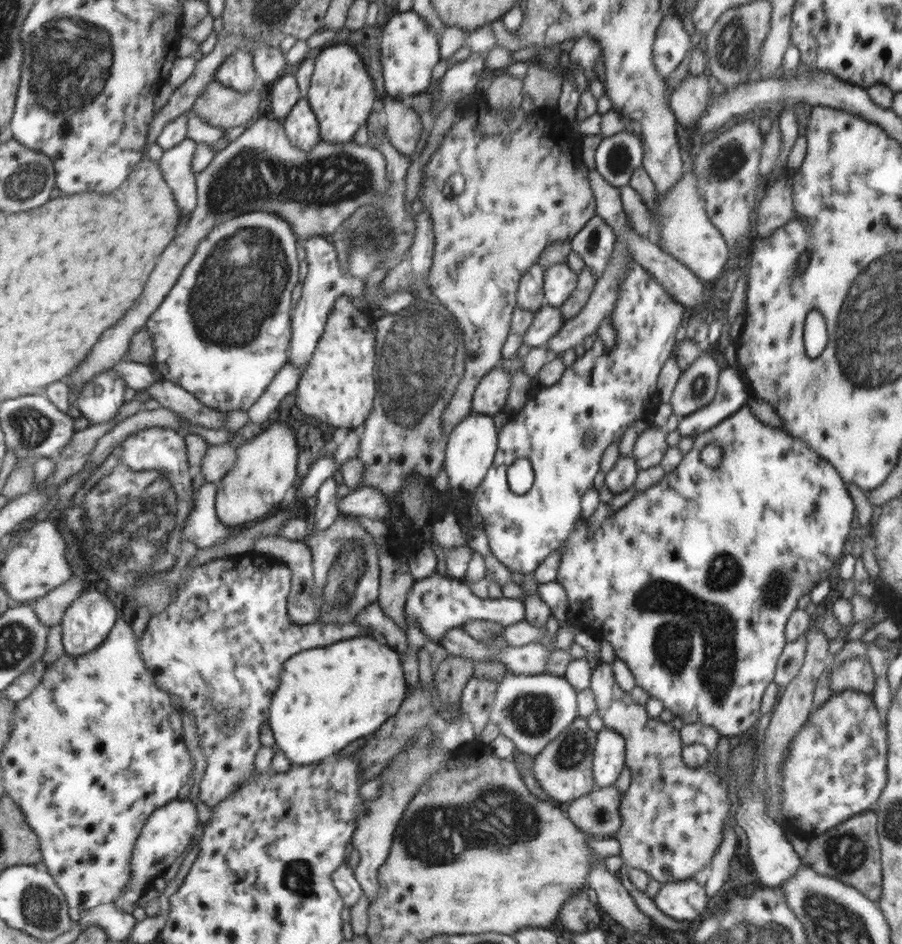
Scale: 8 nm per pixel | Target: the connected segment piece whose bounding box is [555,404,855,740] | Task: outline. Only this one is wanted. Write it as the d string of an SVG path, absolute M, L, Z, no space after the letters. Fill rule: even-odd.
M748 404L739 408L715 426L694 436L692 447L679 464L665 473L661 479L645 489L637 492L624 506L609 513L593 530L587 532L588 520L577 520L576 527L569 532L567 540L559 549L559 566L555 576L565 592L568 601L565 622L571 626L571 616L579 617L579 621L589 628L599 630L602 638L607 640L617 660L621 660L633 675L635 685L642 688L650 698L657 698L663 710L669 710L672 716L678 716L683 725L701 724L713 728L720 736L736 739L747 733L753 721L760 715L761 697L765 687L775 674L775 662L781 654L783 644L783 626L795 611L797 598L809 594L821 580L829 578L829 570L839 562L843 552L845 536L851 530L853 520L853 502L845 490L844 480L837 476L828 460L823 460L803 441L792 437L785 430L773 428L757 420L749 411ZM706 444L717 444L721 450L721 460L717 466L707 468L701 463L701 449Z

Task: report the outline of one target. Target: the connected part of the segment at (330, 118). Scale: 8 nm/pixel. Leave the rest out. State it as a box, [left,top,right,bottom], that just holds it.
[307,44,373,143]

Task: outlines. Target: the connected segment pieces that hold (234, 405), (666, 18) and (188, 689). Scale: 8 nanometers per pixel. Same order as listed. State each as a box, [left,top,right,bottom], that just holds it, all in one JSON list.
[[146,212,303,413],[653,13,693,77],[138,552,386,808]]

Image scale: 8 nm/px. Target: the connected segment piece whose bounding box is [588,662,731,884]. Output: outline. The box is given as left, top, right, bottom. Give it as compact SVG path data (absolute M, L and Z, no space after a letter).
M599 662L599 666L594 666L593 671L591 673L590 683L588 686L591 689L593 694L593 700L595 700L596 704L596 714L599 716L601 721L603 721L603 727L607 729L612 729L614 732L619 733L622 737L627 741L627 764L629 764L630 770L630 783L628 788L622 793L621 799L619 800L619 806L617 811L619 811L619 818L621 821L621 826L619 826L618 831L616 832L614 839L619 843L619 855L620 859L627 864L629 868L635 868L645 872L649 878L660 882L660 884L673 881L673 880L683 880L692 878L693 874L697 871L701 871L703 866L709 862L709 858L713 856L713 852L715 852L715 848L717 848L717 844L719 844L719 840L721 840L721 828L723 828L723 818L725 818L725 814L727 814L727 810L731 808L731 801L727 800L727 787L729 787L729 776L725 776L724 779L719 778L717 776L717 765L715 760L714 767L709 767L708 760L703 762L701 766L697 766L697 770L693 770L693 768L685 768L685 770L681 770L679 768L679 764L675 764L673 762L673 732L674 730L671 726L667 726L666 724L661 724L659 720L653 720L653 718L647 718L645 720L645 724L643 724L643 728L641 728L641 716L643 714L647 714L645 712L645 707L643 705L639 705L634 703L631 699L631 696L628 692L625 692L619 689L617 683L615 683L615 679L613 679L613 673L611 672L611 665L604 664Z

